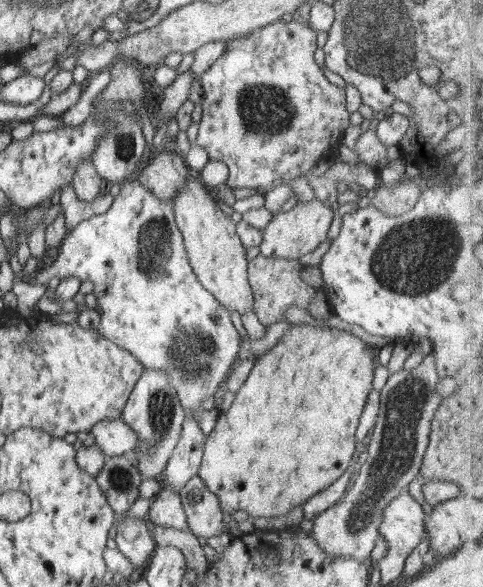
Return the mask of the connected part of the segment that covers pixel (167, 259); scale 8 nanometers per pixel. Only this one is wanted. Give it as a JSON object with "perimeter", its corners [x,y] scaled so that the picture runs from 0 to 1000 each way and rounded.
{"perimeter":[[[282,307],[261,308],[219,363],[184,370],[141,395],[120,421],[118,440],[81,462],[66,482],[97,482],[112,470],[186,479],[195,486],[190,501],[207,525],[205,552],[195,554],[201,566],[267,598],[300,629],[337,629],[348,639],[350,654],[366,666],[383,700],[383,716],[335,818],[344,828],[371,840],[381,825],[412,804],[424,760],[427,743],[395,700],[410,704],[420,681],[443,673],[470,646],[487,622],[501,581],[493,560],[480,552],[478,533],[460,523],[443,503],[427,496],[400,463],[375,394],[362,378],[356,346],[327,339],[317,325]]]}

